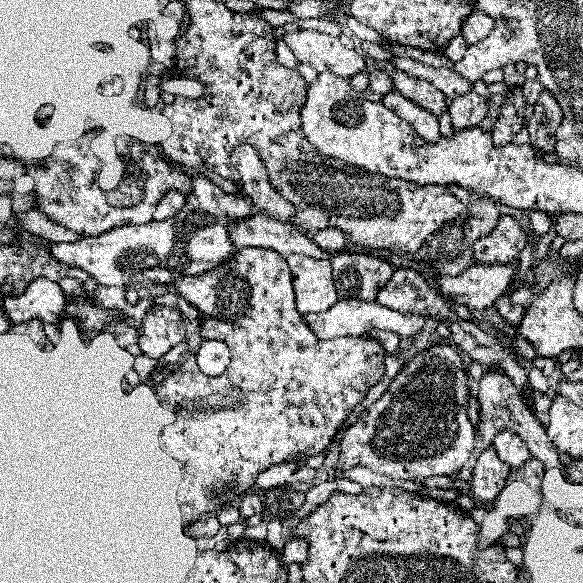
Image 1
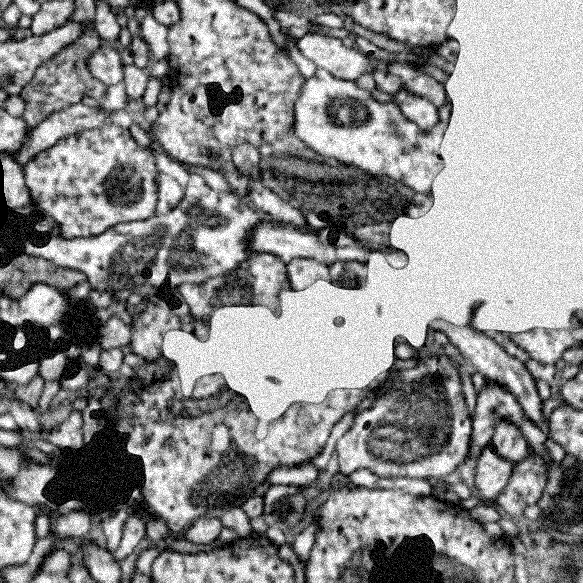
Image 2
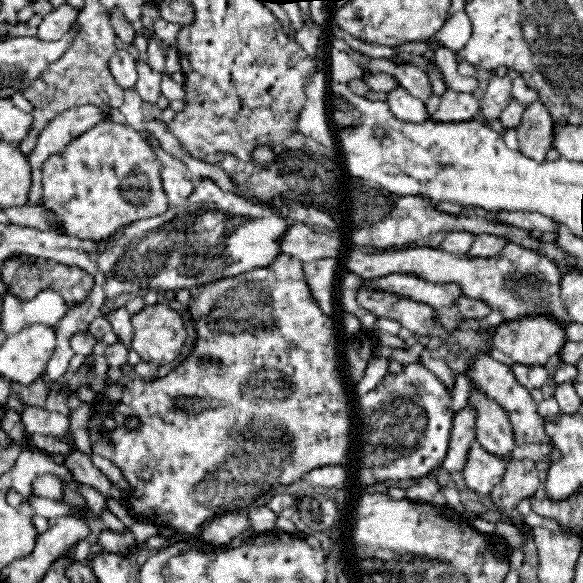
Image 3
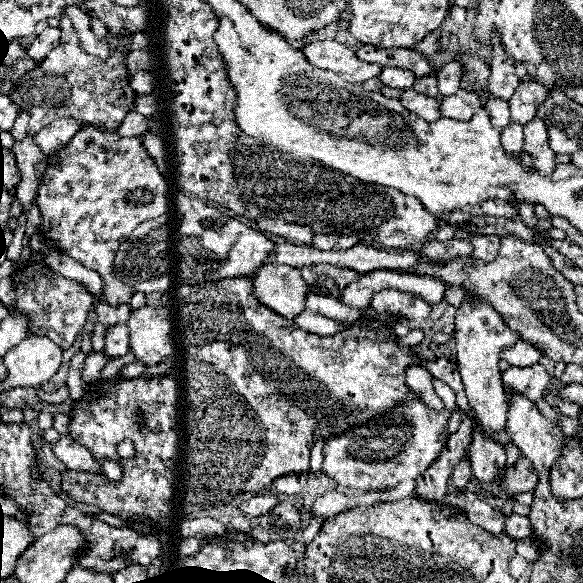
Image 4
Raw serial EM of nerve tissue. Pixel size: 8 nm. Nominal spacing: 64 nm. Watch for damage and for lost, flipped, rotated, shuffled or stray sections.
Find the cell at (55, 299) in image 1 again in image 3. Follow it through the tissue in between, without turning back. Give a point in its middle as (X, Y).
(49, 308)

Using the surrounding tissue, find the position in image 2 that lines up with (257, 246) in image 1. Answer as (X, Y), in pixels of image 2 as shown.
(257, 246)

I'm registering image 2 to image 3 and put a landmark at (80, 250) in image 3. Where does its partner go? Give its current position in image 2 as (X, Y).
(70, 251)

